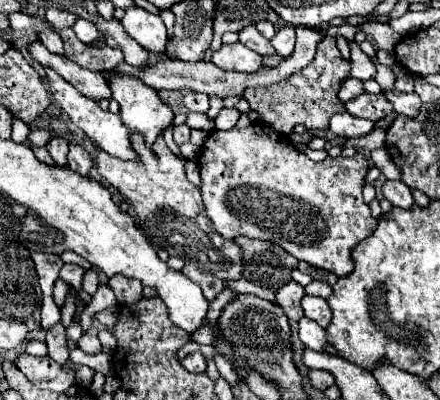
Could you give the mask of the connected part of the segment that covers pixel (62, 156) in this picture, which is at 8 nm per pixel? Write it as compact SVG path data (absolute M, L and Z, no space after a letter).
M53 137L53 139L47 143L47 151L49 151L49 155L53 157L53 161L55 161L59 167L67 167L69 143L67 143L63 137Z

